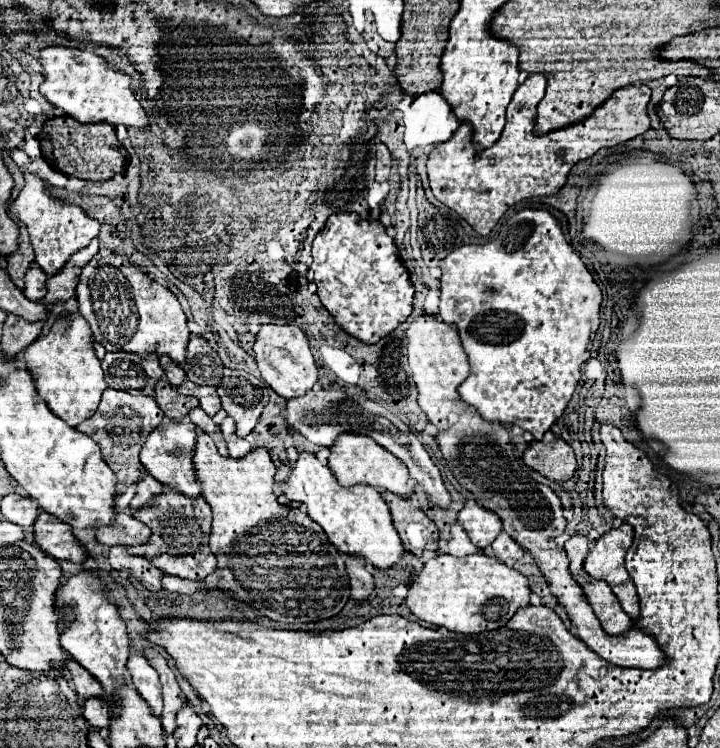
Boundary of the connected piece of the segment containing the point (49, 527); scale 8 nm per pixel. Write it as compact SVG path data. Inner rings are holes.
M42 512L34 522L34 538L36 544L56 560L70 560L82 564L88 558L86 548L78 542L72 528L46 512Z

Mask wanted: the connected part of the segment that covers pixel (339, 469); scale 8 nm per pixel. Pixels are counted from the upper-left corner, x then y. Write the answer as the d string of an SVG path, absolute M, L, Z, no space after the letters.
M342 434L334 448L330 448L328 466L338 478L342 486L356 486L356 484L368 484L380 490L388 490L396 496L410 498L414 488L408 484L408 468L404 462L400 462L394 454L386 452L382 446L378 446L374 440L366 436L354 436L354 434Z

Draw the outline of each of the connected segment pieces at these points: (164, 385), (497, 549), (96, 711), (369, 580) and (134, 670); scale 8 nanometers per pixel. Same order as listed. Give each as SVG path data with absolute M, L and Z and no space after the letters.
M166 378L158 380L154 400L156 400L158 406L162 408L162 412L164 412L170 420L174 420L174 422L182 422L182 420L188 416L188 412L198 406L198 400L194 400L192 396L182 396L182 394L178 394L176 388L172 388Z
M502 532L502 534L494 540L492 550L494 550L496 558L502 560L502 562L510 562L510 560L514 562L514 560L518 560L518 558L524 556L522 546L520 546L516 540L512 540L506 532Z
M90 698L84 702L84 718L90 726L108 728L110 722L110 708L106 708L106 700Z
M346 556L346 570L350 576L350 590L356 602L366 600L374 590L374 578L368 574L366 564L362 560L354 560L354 556Z
M130 654L128 658L128 672L136 692L148 702L152 712L160 718L162 714L162 684L158 672L148 664L144 656Z

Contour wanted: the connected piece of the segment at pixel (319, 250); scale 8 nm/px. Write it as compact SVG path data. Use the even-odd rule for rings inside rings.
M340 212L332 214L324 228L318 232L312 244L312 270L314 270L314 282L318 286L318 296L324 308L334 316L336 324L340 324L348 334L354 338L376 344L380 338L390 334L398 324L402 324L410 312L412 312L412 300L414 300L414 284L410 282L408 270L404 268L398 248L388 236L386 228L380 222L364 220L354 212Z

